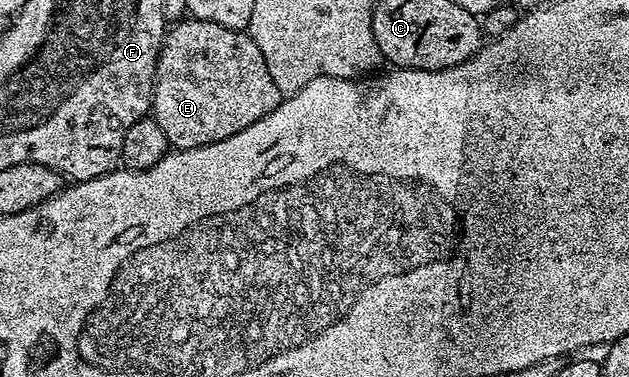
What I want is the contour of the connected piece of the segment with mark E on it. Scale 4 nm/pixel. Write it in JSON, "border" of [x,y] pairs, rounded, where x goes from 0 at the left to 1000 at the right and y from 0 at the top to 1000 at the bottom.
{"border":[[[296,45],[261,88],[240,236],[238,310],[262,350],[267,390],[320,393],[409,329],[452,263],[397,88]]]}

